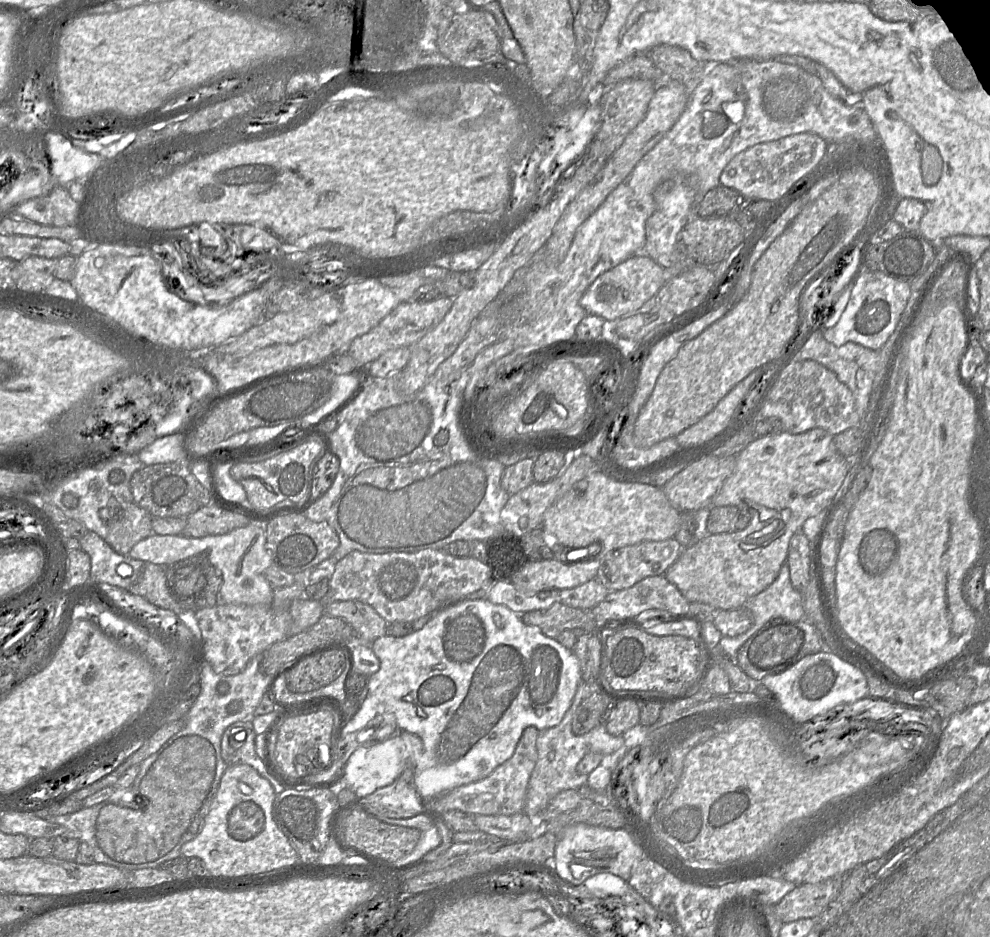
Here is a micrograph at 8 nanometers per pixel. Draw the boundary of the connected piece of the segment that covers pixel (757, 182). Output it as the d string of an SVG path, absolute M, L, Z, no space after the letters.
M800 133L779 140L755 144L735 155L727 163L720 174L719 183L736 190L745 200L768 200L777 204L785 200L782 196L796 181L815 169L823 159L826 150L827 142L811 133Z

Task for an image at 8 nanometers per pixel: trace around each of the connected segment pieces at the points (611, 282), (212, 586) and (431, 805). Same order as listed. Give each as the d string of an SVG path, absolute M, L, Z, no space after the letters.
M678 236L678 243L677 243L677 262L670 266L669 268L663 268L662 266L660 266L659 264L657 264L652 258L650 258L649 256L631 256L629 257L627 260L625 260L624 262L620 263L619 265L615 266L614 268L602 273L601 275L599 275L594 282L588 287L588 289L585 291L585 293L583 294L583 296L580 299L580 305L582 306L582 308L586 311L587 315L596 315L602 319L605 320L617 320L620 318L625 318L625 317L629 317L630 315L635 315L636 313L642 313L642 312L637 312L638 310L640 310L640 308L650 299L652 299L657 293L658 291L661 289L661 287L672 277L680 274L682 271L684 271L685 269L688 269L690 266L692 265L701 265L701 264L691 264L690 259L684 254L684 252L681 251L681 245L679 245L679 236Z
M205 555L165 564L168 594L182 608L198 611L226 604L220 597L221 571Z
M529 726L523 731L514 754L482 780L462 785L422 803L434 812L459 810L471 815L513 815L524 810L531 773L537 762L536 740L540 730Z

